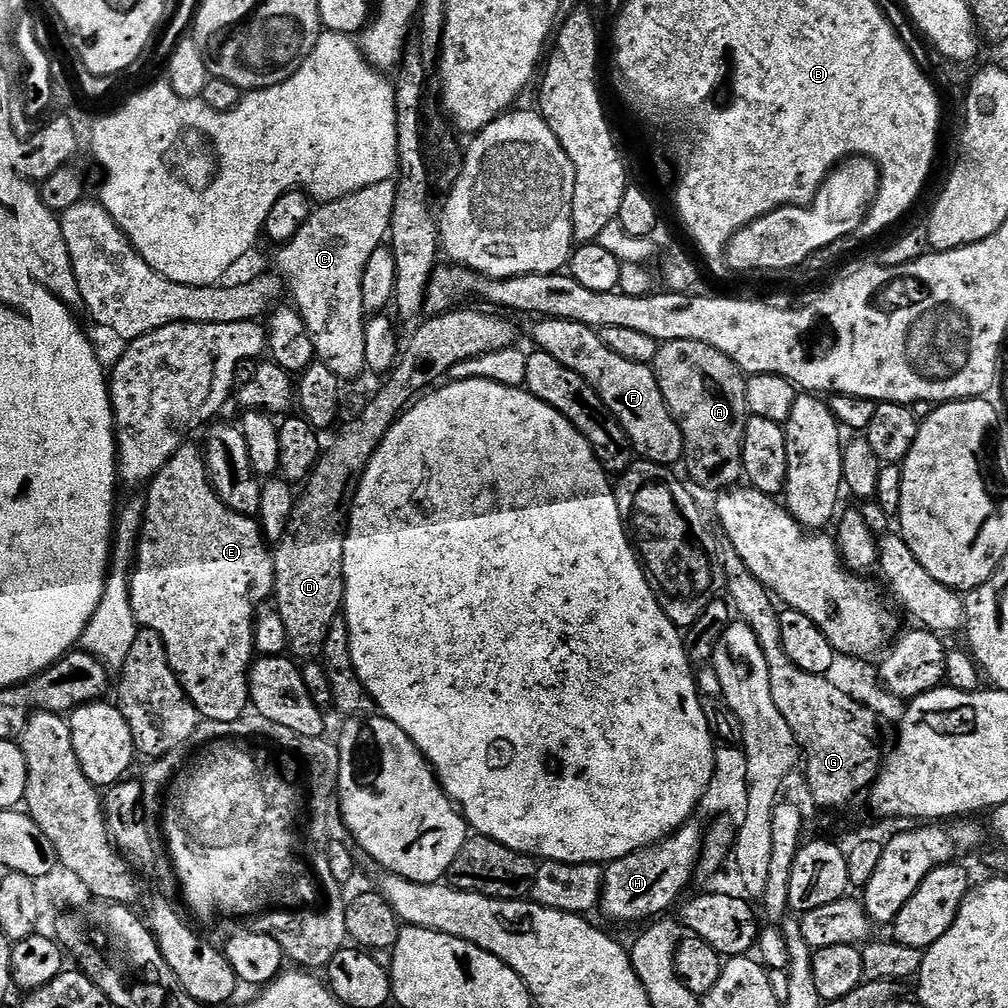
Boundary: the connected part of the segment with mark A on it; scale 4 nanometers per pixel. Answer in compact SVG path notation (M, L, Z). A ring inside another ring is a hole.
M670 342L660 344L654 365L656 381L662 390L662 398L675 418L676 424L682 430L684 439L683 467L688 467L692 475L691 483L700 488L716 488L727 490L737 487L746 472L746 462L742 458L744 431L748 425L749 410L746 402L745 373L726 354L714 350L714 346L706 346L706 342Z

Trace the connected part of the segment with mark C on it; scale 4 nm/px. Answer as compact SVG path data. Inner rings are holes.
M392 180L372 186L339 202L319 207L308 217L295 239L279 249L276 268L279 279L292 291L291 303L304 320L305 332L316 351L315 359L325 364L342 382L356 380L366 372L366 313L362 302L362 274L370 254L389 239L391 215L394 214L396 185Z

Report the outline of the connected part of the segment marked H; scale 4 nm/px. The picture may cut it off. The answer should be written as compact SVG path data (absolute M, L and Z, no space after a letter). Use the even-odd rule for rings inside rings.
M689 822L671 838L645 850L636 852L604 868L604 888L600 892L599 911L605 912L620 924L636 924L639 920L660 918L684 891L698 872L700 848L704 844L704 832Z

